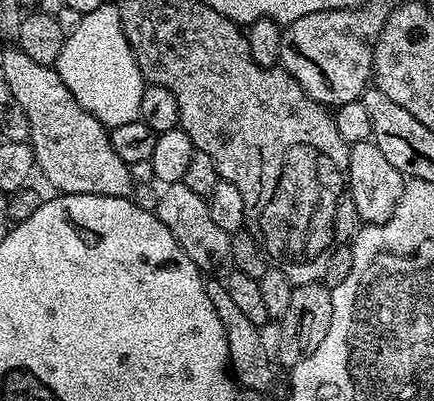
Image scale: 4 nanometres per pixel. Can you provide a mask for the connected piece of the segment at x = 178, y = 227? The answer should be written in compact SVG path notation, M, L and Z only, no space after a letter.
M183 181L165 186L161 191L163 193L159 195L156 206L160 223L164 223L168 231L172 231L176 243L180 243L184 255L192 259L199 273L210 279L225 278L226 274L231 272L234 263L231 234L225 233L212 219L212 211L208 211L206 198L196 195L196 191L191 191Z

